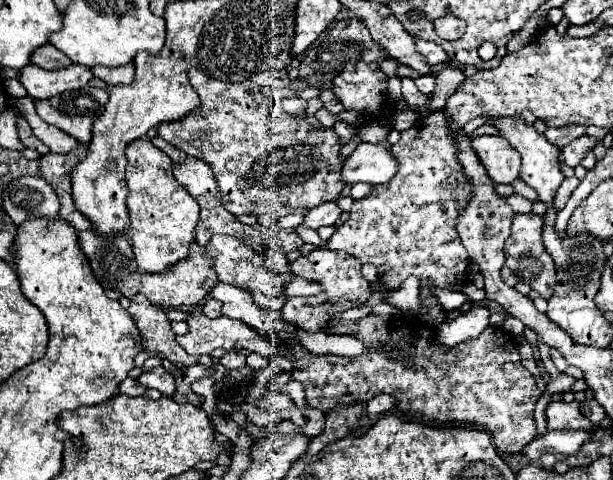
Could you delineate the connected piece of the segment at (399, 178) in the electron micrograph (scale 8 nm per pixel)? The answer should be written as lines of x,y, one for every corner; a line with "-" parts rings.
433,111
427,117
419,117
401,133
399,143
391,145
389,151
399,163
397,175
385,185
375,185
369,195
353,203
349,219
335,229
327,247
345,251
361,263
375,265
379,281
393,291
409,275
419,277
421,303
427,299
437,301
433,295
435,287
463,291
469,259
455,231
455,223
467,199
471,199
471,181
463,175
457,141
449,133
445,113

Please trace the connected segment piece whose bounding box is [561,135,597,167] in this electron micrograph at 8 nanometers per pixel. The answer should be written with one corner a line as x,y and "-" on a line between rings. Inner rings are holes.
583,135
583,137
575,139
573,143
569,143
567,147
563,147
563,149
561,149
563,163
567,163
567,165
571,165
571,167
577,167
577,165
581,163
581,159
583,159
583,153
587,153
589,149
593,149
595,141
597,141
597,139

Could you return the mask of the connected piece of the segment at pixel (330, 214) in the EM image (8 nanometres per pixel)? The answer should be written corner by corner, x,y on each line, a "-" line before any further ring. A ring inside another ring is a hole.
321,203
305,215
303,225
309,229
319,229
323,225
335,225
339,215
341,215
341,209
337,207
337,203

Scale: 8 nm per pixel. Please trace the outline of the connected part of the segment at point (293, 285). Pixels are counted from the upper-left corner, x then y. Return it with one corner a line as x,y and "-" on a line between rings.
295,277
287,287
285,287
285,293
289,297
297,297
297,295
303,295
303,297
309,297
309,295
319,295
321,287
317,283
311,283
309,279
299,279

